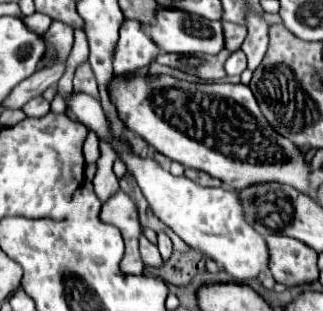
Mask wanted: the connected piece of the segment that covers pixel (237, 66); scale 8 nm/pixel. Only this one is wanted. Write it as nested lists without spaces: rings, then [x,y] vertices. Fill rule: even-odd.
[[[234,51],[234,53],[228,57],[224,69],[226,69],[228,75],[240,75],[240,73],[246,69],[246,55],[244,55],[242,51]]]

